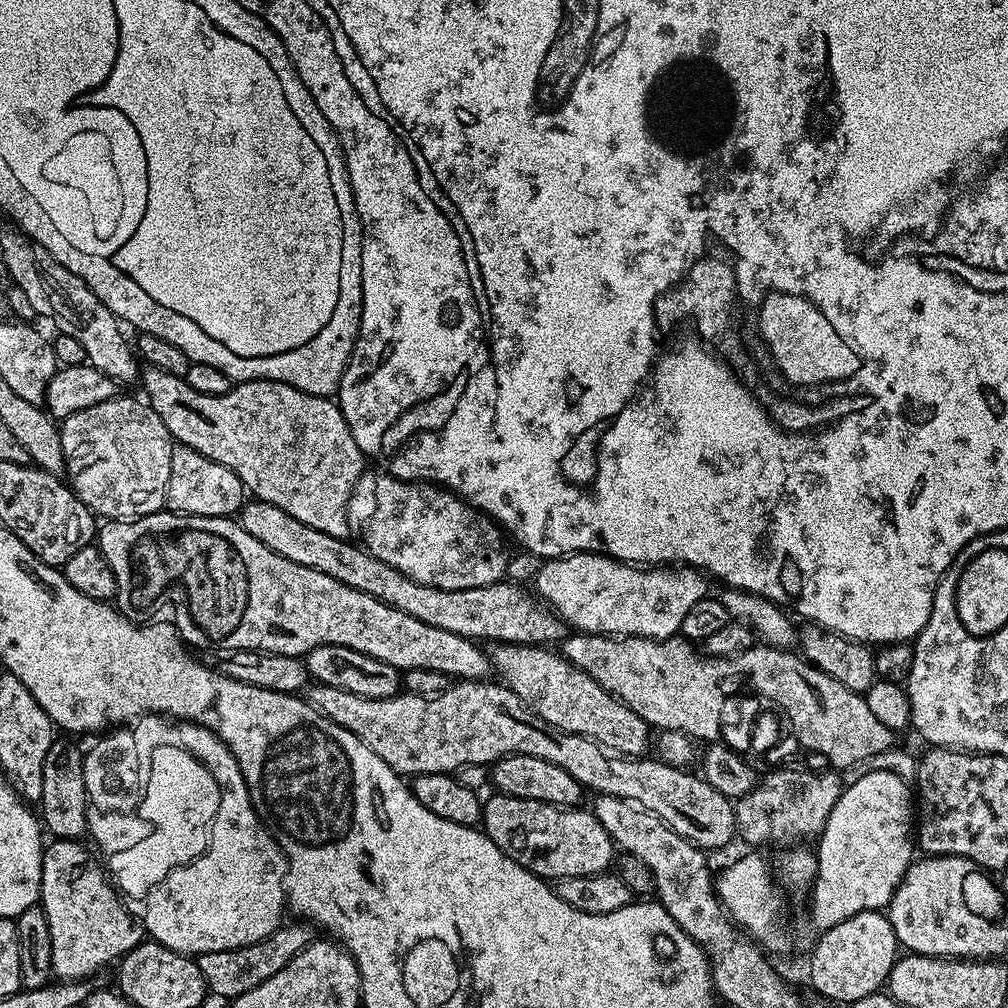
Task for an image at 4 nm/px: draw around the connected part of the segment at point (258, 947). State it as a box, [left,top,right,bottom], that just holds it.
[197,922,314,1000]

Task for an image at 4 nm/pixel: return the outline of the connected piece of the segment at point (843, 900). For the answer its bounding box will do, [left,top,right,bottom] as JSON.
[810,769,914,929]

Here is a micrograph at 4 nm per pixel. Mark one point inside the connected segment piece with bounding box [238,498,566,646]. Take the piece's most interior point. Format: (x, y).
(506, 613)

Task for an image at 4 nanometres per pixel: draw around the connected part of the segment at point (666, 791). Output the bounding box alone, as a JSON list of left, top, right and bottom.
[306,680,737,850]

